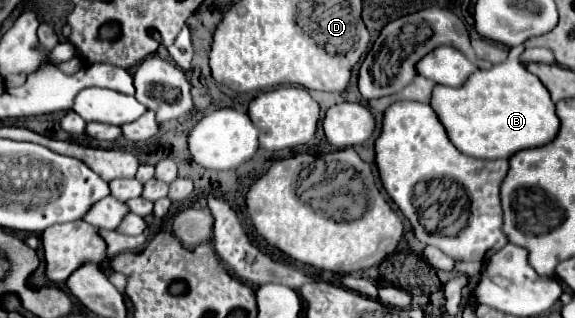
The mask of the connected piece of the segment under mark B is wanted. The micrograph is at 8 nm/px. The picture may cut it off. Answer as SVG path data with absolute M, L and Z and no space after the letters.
M523 47L509 51L509 57L485 71L475 71L461 87L435 85L431 107L445 127L449 139L465 155L479 159L509 159L513 153L549 143L559 131L559 117L547 87L519 63Z

